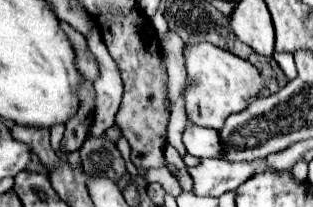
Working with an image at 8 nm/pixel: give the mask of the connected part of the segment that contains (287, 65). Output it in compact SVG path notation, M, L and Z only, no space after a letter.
M275 52L273 54L273 58L277 60L277 64L281 66L281 70L285 72L285 76L291 80L291 78L295 78L295 64L293 64L293 54L289 54L289 52L283 52L283 54L279 54L279 52Z

